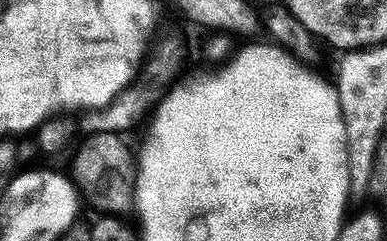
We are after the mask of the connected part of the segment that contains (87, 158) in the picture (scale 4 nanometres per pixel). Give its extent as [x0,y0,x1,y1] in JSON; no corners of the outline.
[68,131,136,213]

